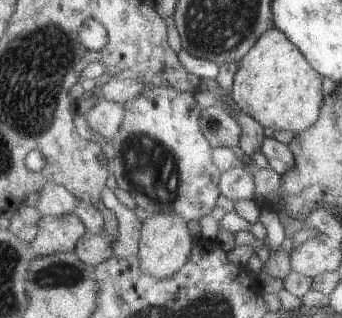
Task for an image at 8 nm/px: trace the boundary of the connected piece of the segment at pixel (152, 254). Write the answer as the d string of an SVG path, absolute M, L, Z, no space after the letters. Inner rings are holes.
M181 214L150 215L144 222L140 268L157 278L173 278L189 262L196 246L188 220Z

